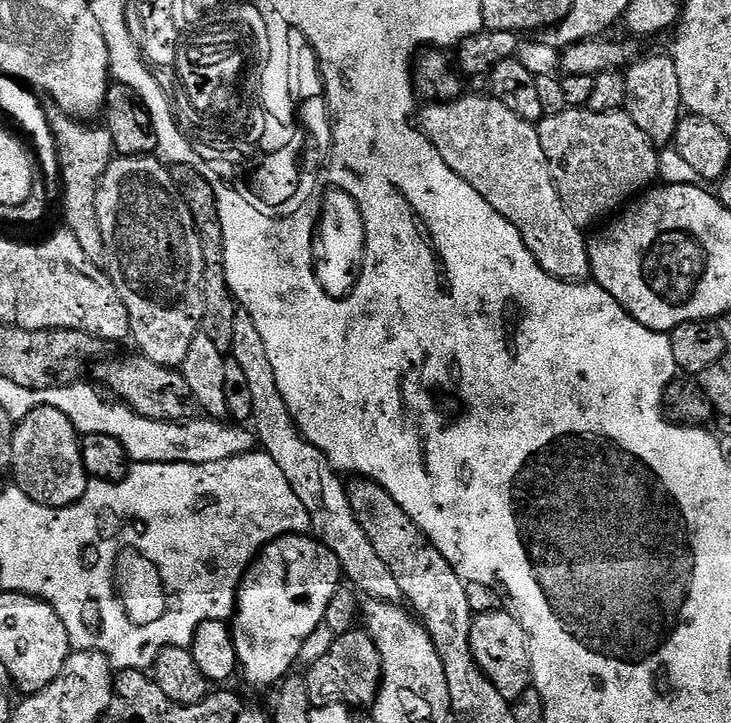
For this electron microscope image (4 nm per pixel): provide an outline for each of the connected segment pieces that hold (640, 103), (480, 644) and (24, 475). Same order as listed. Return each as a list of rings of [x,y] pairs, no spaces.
[[[656,52],[653,56],[641,55],[628,65],[624,72],[626,82],[626,102],[624,108],[628,116],[646,134],[646,138],[656,146],[673,143],[676,127],[682,119],[682,90],[678,86],[678,70],[671,55]]]
[[[511,611],[487,612],[476,616],[470,630],[470,646],[478,666],[494,682],[498,694],[514,702],[532,684],[532,654],[523,623]]]
[[[38,406],[26,414],[12,430],[11,479],[34,502],[47,508],[77,504],[86,494],[90,477],[82,462],[81,433],[62,410]]]

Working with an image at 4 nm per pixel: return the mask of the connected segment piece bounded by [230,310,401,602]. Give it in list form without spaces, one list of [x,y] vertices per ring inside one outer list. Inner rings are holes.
[[[243,310],[236,313],[230,356],[238,362],[238,366],[242,366],[246,383],[250,386],[250,399],[254,401],[251,423],[259,447],[270,458],[274,458],[274,462],[278,462],[282,474],[286,474],[286,482],[290,482],[290,490],[294,490],[294,494],[298,494],[298,502],[306,506],[312,522],[311,535],[325,544],[334,558],[338,558],[347,583],[349,580],[358,591],[365,592],[365,597],[371,600],[399,601],[401,594],[398,578],[394,578],[394,574],[390,574],[390,566],[378,558],[370,538],[366,538],[366,530],[362,530],[358,518],[354,518],[354,506],[350,506],[348,490],[341,473],[332,467],[325,452],[301,436],[282,398],[282,390],[278,390],[278,378],[274,378],[274,366],[270,366],[262,334],[258,334],[258,326],[254,326],[251,314]]]

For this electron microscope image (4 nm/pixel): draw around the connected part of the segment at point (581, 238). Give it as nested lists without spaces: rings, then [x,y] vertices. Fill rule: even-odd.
[[[465,94],[459,100],[449,104],[424,104],[421,112],[418,112],[418,127],[424,136],[442,154],[442,162],[458,174],[502,218],[506,218],[522,234],[522,242],[534,254],[534,258],[556,280],[570,280],[573,282],[584,282],[589,279],[590,269],[588,267],[588,240],[585,233],[570,218],[566,206],[556,189],[556,183],[552,177],[552,171],[548,165],[546,154],[542,150],[542,142],[537,125],[530,120],[518,118],[518,114],[513,114],[511,110],[506,110],[502,102],[493,100],[491,95],[471,96]]]

